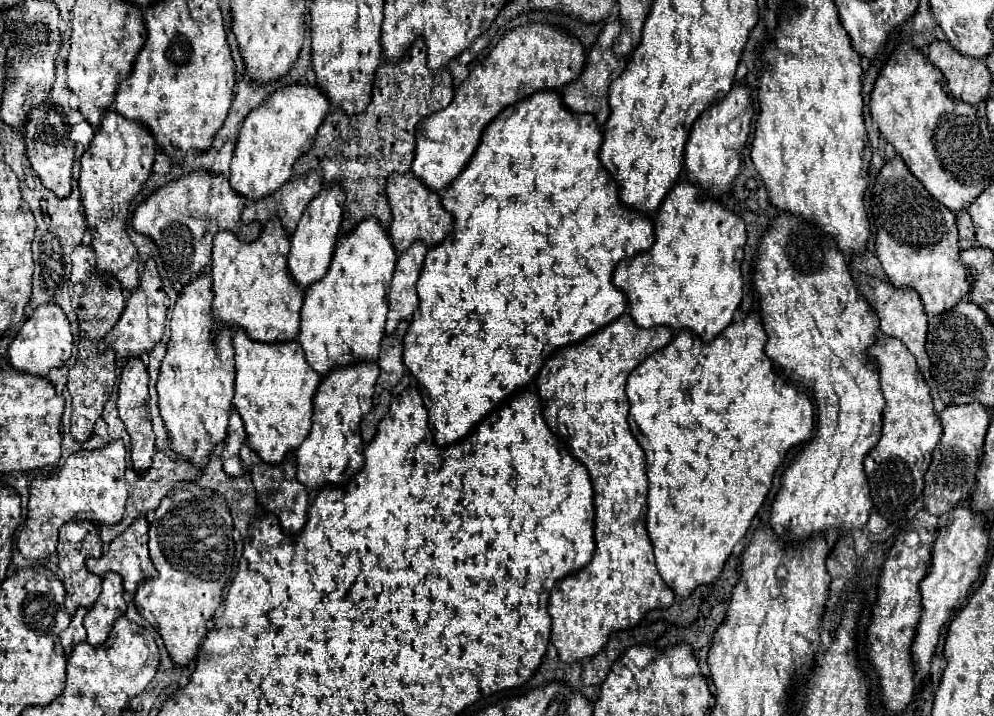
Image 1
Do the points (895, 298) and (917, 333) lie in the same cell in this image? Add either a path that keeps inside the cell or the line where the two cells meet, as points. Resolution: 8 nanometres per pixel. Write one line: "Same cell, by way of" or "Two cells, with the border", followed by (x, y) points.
Same cell, by way of (919, 327)

